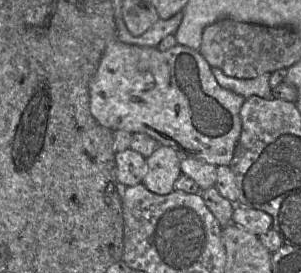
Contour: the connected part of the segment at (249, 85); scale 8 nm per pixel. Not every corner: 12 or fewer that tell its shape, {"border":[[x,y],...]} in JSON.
{"border":[[211,67],[218,85],[244,98],[275,99],[271,73],[237,79]]}

